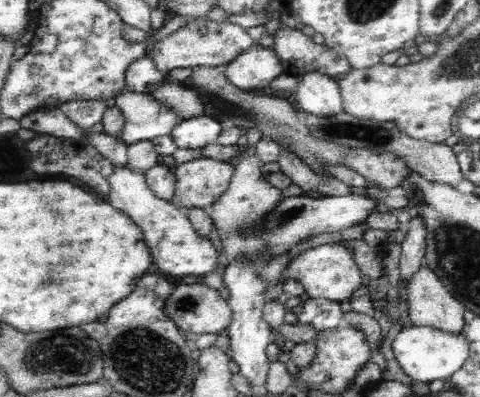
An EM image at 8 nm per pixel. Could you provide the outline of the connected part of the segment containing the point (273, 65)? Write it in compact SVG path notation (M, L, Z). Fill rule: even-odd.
M253 44L237 54L224 72L233 86L246 92L269 86L285 69L275 49Z

